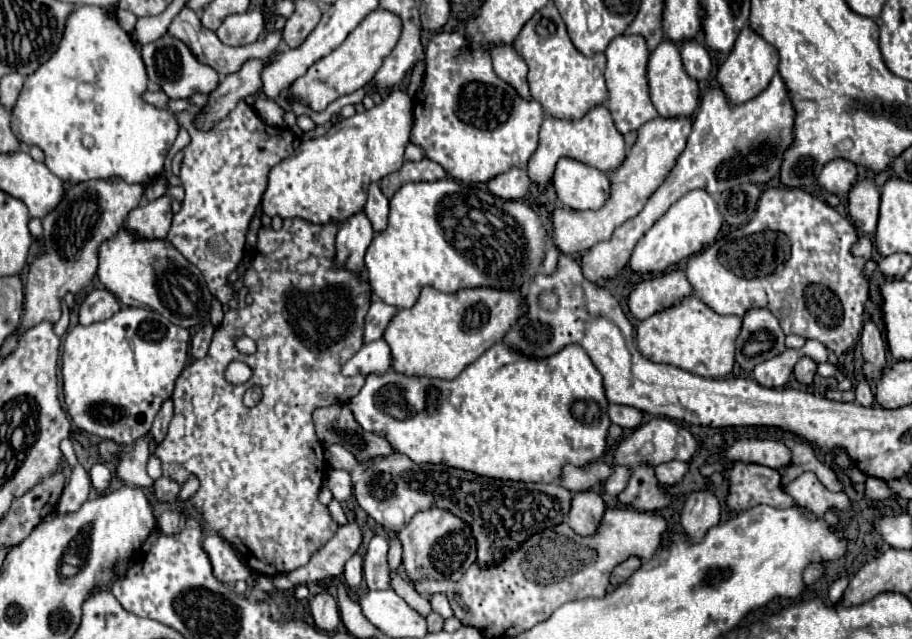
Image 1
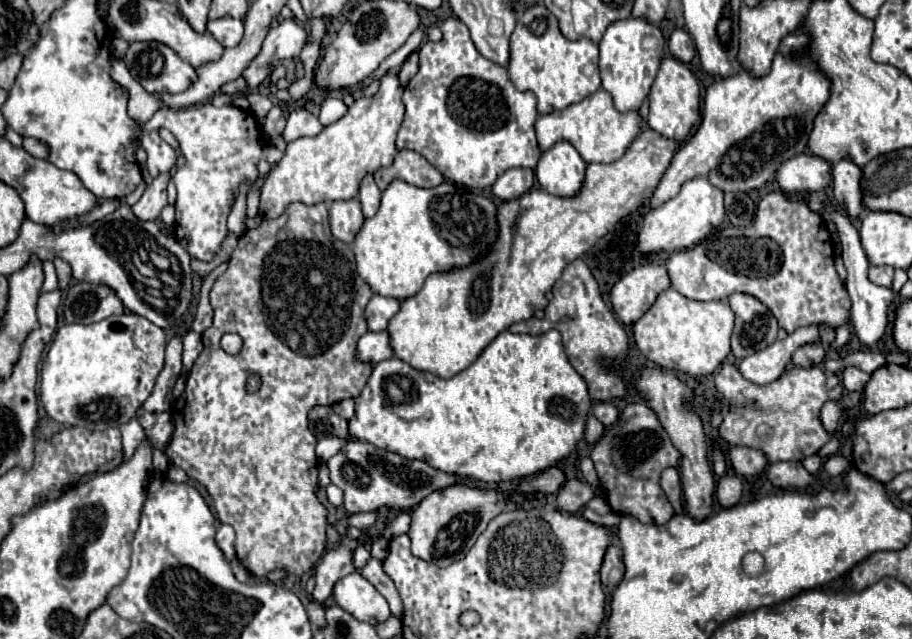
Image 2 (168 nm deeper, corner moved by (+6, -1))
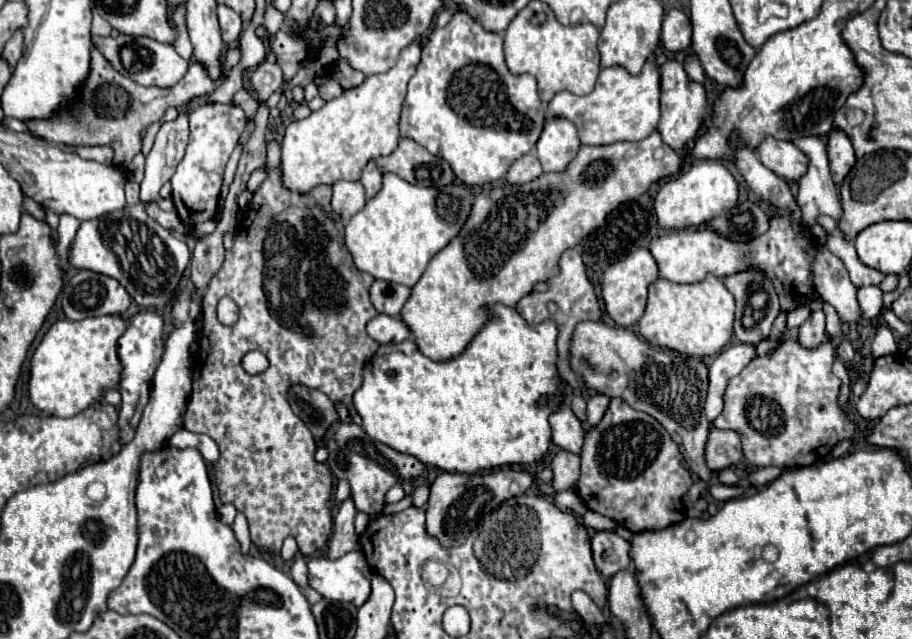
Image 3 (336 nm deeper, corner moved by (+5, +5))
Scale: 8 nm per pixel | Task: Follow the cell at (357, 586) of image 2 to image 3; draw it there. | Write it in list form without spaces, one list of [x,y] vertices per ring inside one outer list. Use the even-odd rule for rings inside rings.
[[[348,552],[338,560],[308,560],[308,580],[316,592],[328,600],[352,602],[358,608],[370,598],[372,576],[362,552]]]

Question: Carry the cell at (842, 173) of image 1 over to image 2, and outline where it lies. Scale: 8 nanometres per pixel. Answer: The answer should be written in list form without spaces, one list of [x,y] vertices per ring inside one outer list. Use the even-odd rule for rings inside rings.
[[[797,154],[779,166],[775,178],[783,192],[825,190],[831,182],[831,166],[823,158]]]

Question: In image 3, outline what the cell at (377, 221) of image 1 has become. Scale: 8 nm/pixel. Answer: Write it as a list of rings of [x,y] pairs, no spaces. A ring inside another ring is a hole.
[[[370,160],[362,172],[362,178],[360,178],[364,190],[366,190],[366,200],[372,200],[380,188],[382,188],[382,172],[376,168],[374,160]]]

